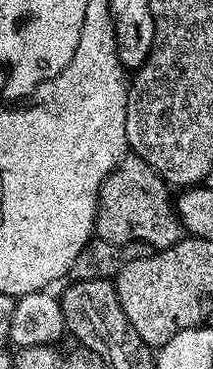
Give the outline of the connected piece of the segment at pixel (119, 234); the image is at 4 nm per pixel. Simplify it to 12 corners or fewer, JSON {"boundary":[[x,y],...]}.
{"boundary":[[123,157],[99,192],[94,236],[155,251],[184,236],[160,173]]}

